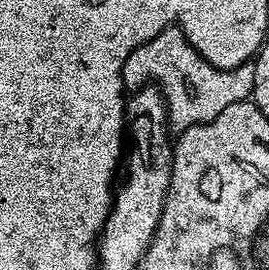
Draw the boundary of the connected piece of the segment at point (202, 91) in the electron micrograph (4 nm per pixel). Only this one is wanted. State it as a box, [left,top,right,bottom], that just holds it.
[123,26,253,130]

